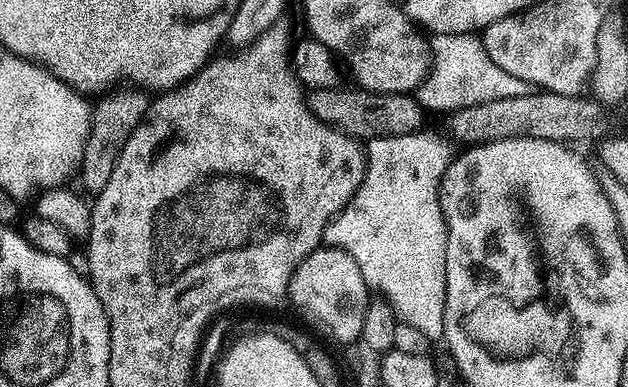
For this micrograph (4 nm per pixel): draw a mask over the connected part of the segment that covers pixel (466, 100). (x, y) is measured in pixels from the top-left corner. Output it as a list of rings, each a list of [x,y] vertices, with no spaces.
[[[471,33],[458,35],[435,34],[430,41],[432,47],[432,69],[426,79],[415,90],[414,96],[421,109],[447,115],[455,109],[474,107],[478,103],[490,103],[490,99],[510,99],[526,92],[522,79],[506,75],[490,60],[484,50],[484,42]]]

